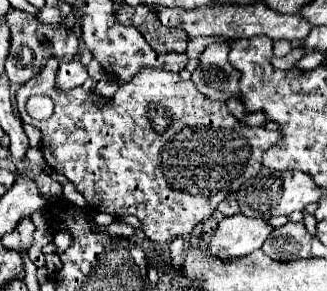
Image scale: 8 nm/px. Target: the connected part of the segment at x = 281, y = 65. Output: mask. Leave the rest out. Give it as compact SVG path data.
M296 47L296 49L292 49L292 53L288 53L284 57L274 57L271 63L277 69L287 70L292 68L292 63L296 63L302 55L304 55L304 49Z

